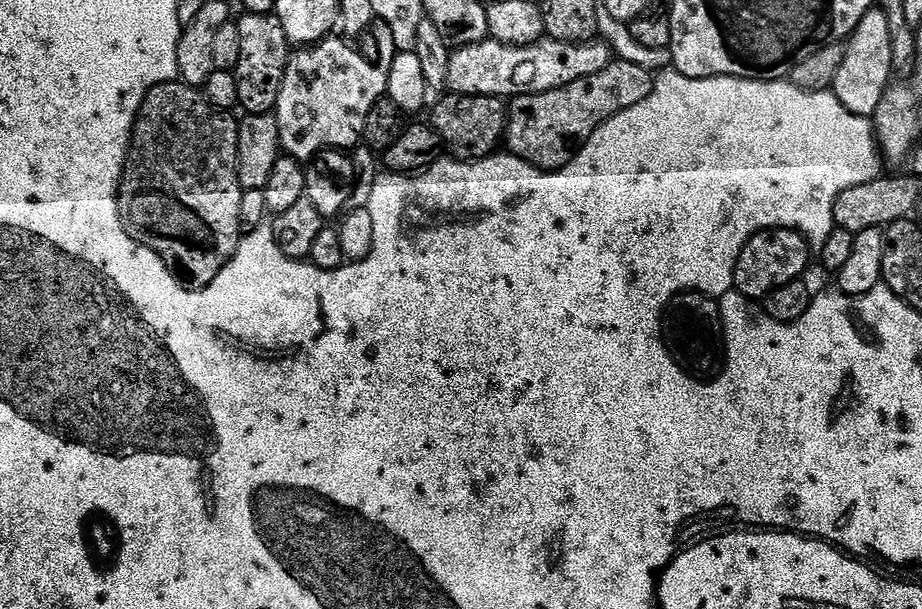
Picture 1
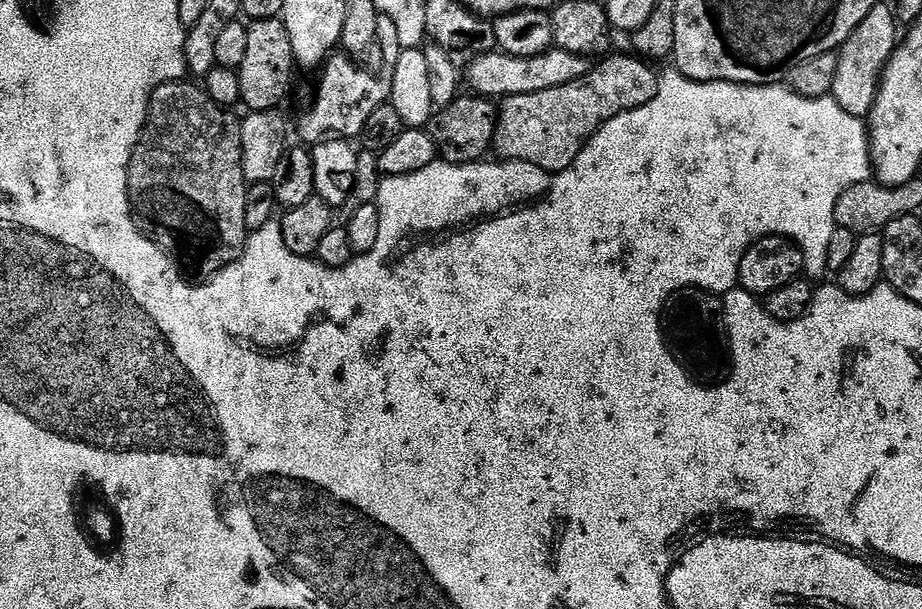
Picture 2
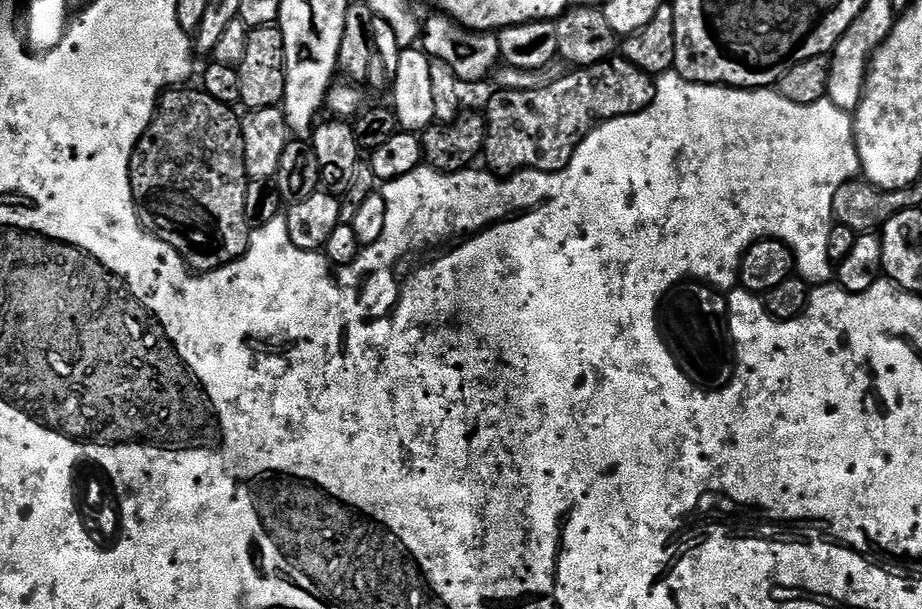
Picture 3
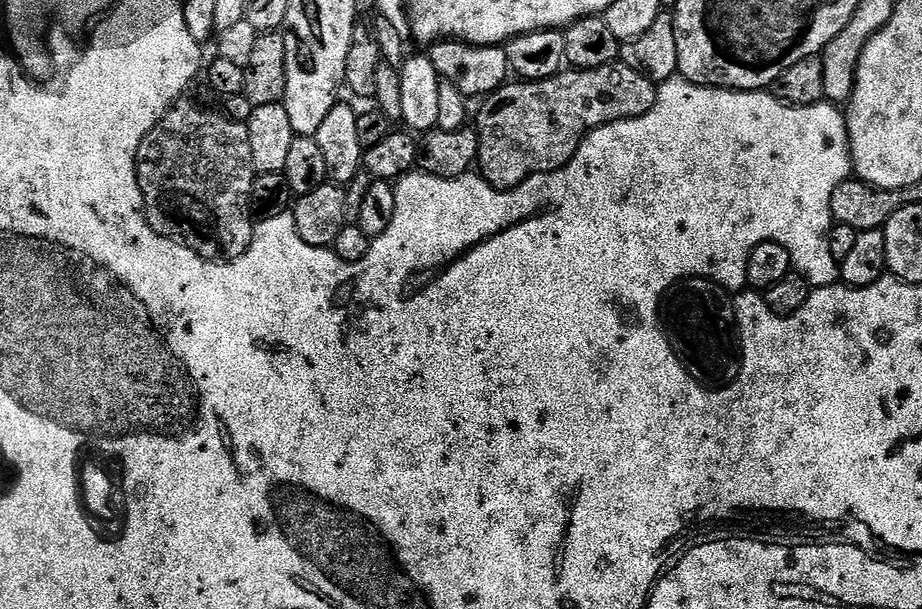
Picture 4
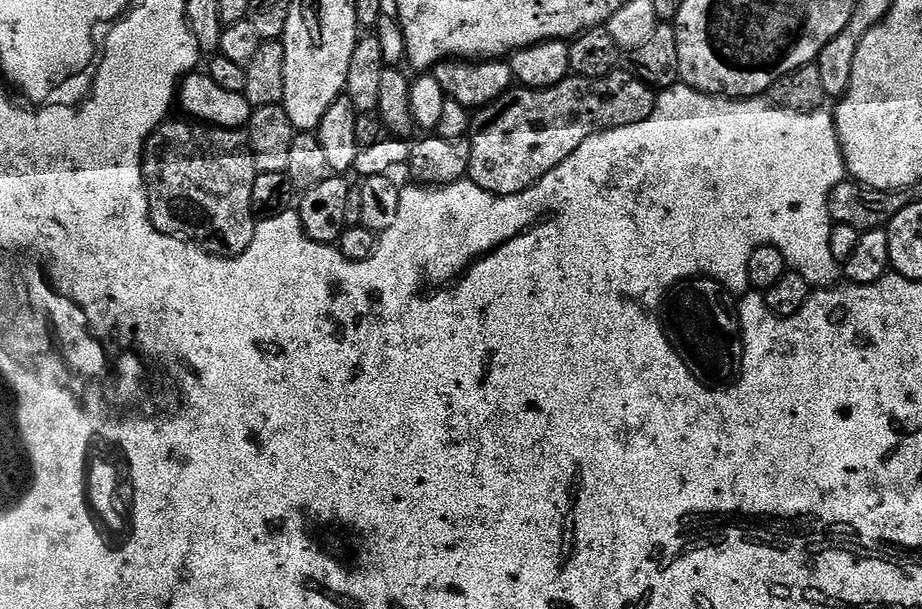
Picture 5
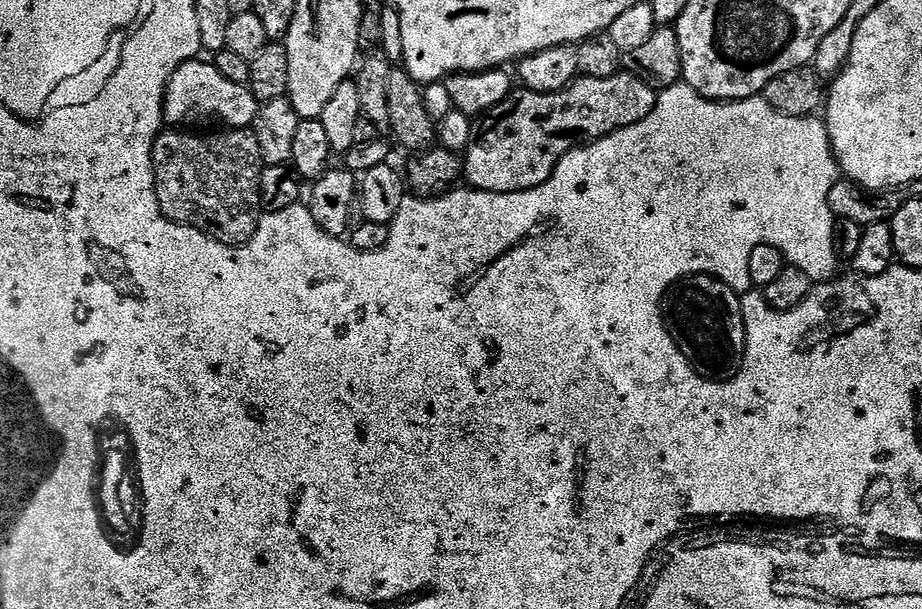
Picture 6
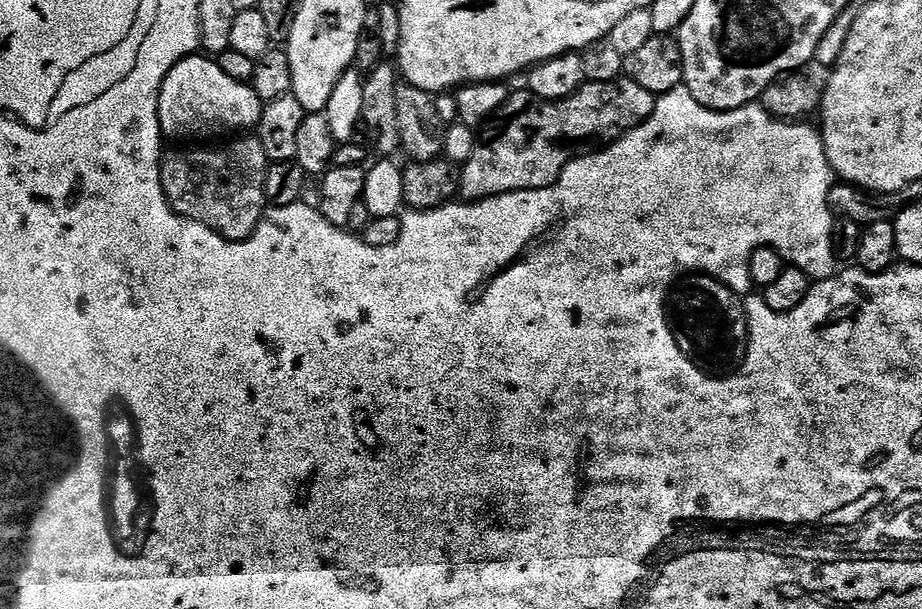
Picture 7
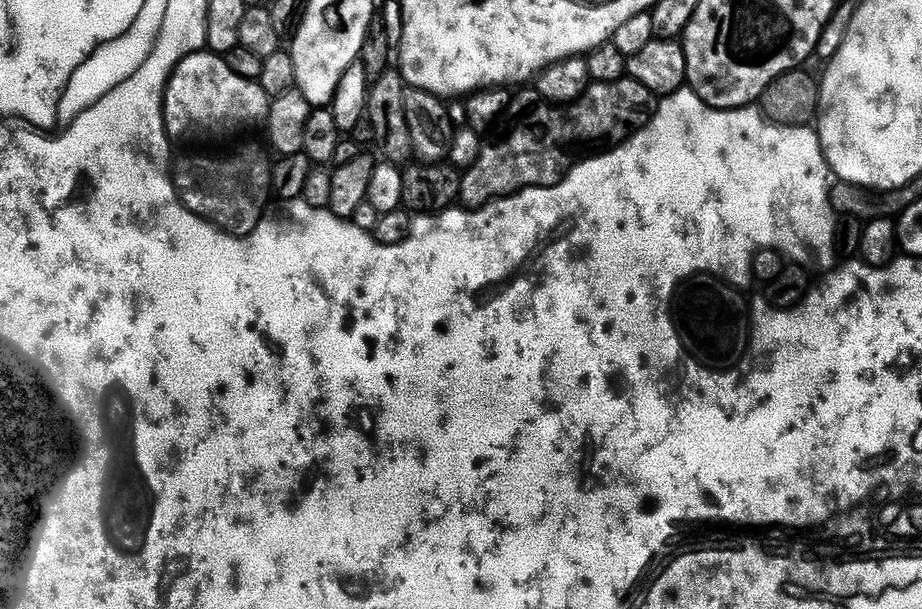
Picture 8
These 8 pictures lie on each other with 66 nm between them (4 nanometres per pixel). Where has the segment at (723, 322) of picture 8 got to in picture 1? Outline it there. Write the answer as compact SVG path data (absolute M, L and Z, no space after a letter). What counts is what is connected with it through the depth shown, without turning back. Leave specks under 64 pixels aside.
M682 292L673 298L664 309L664 318L660 321L662 339L667 347L668 353L673 360L686 370L687 375L692 378L712 378L722 368L722 325L720 323L720 309L715 299L702 296L698 292Z

